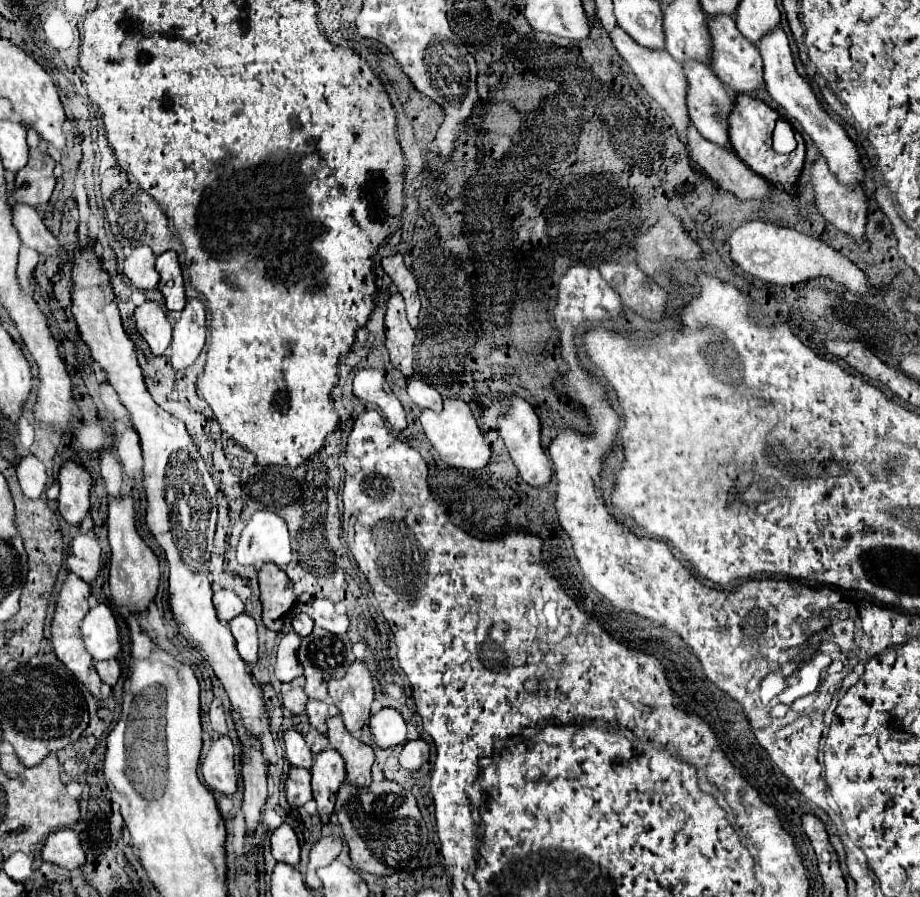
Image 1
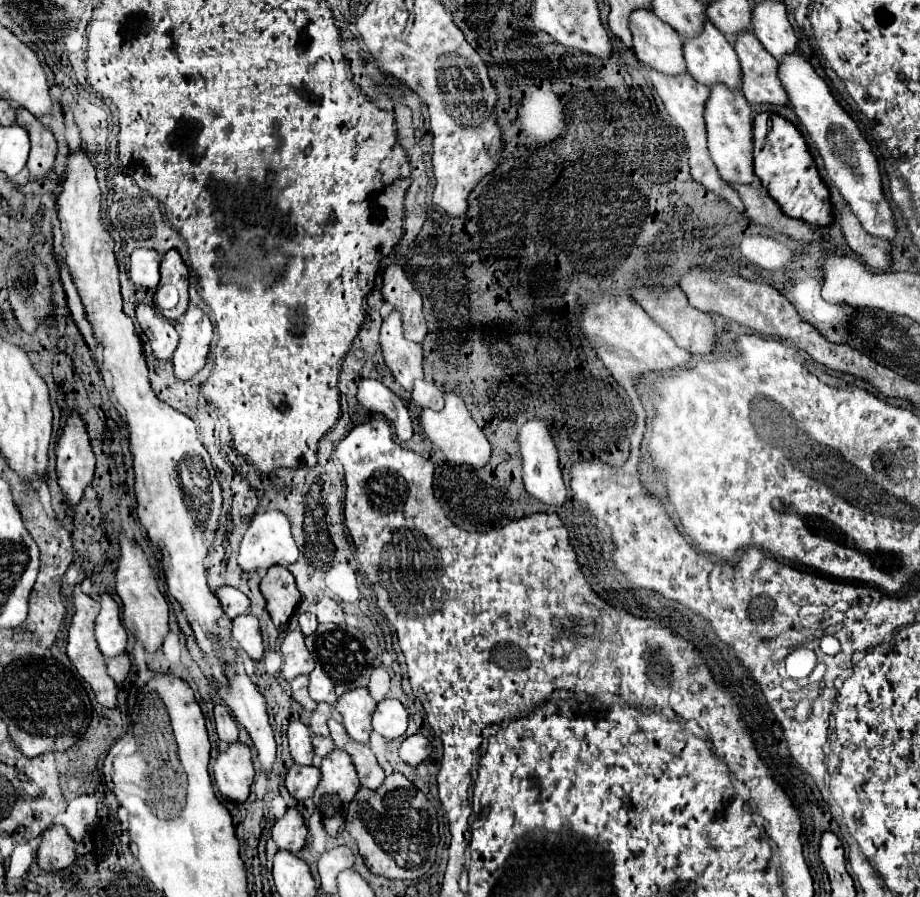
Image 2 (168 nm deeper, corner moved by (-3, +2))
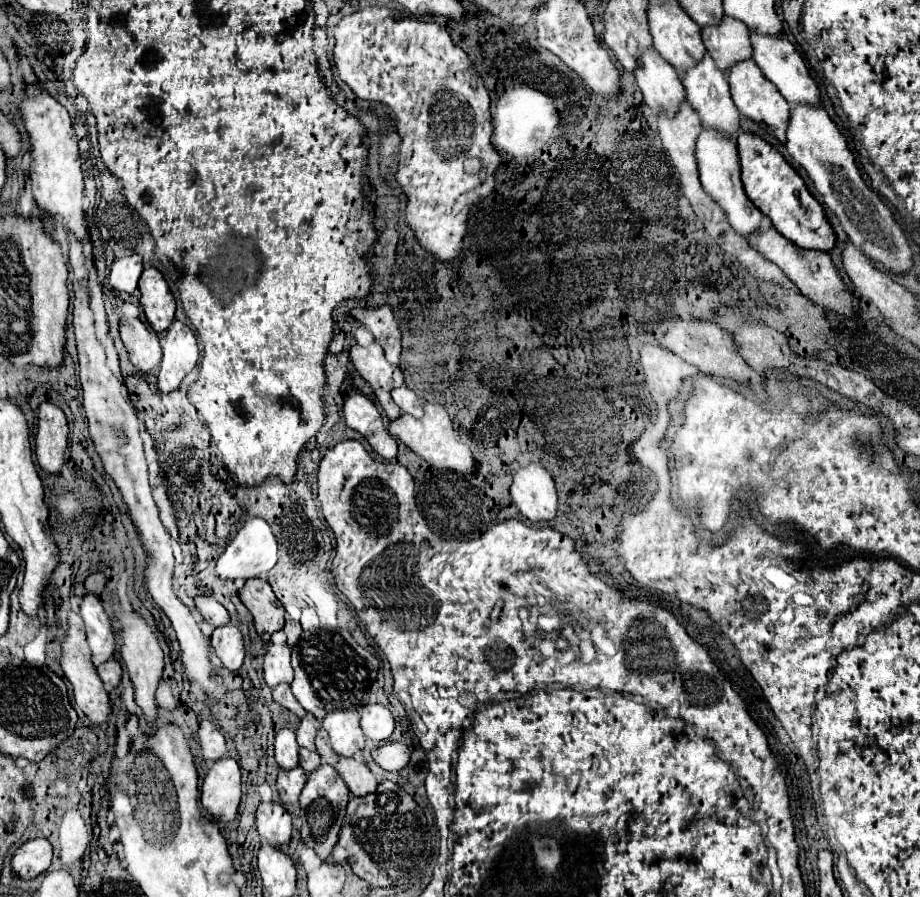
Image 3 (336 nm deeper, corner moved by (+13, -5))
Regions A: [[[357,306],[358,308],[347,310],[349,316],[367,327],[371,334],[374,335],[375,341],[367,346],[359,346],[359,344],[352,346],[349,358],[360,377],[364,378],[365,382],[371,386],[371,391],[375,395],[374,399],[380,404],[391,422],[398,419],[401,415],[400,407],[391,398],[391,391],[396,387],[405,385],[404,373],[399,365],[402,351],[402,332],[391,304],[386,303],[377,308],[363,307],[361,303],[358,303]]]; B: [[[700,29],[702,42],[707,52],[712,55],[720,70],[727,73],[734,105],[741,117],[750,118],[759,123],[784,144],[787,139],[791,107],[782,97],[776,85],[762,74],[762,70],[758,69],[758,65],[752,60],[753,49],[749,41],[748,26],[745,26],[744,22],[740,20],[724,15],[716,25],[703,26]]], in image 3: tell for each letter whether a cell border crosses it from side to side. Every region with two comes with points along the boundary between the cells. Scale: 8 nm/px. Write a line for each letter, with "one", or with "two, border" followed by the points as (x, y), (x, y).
A: two, border (375, 341), (383, 348), (385, 357), (391, 363), (398, 365)
B: two, border (751, 58), (736, 62), (727, 72)

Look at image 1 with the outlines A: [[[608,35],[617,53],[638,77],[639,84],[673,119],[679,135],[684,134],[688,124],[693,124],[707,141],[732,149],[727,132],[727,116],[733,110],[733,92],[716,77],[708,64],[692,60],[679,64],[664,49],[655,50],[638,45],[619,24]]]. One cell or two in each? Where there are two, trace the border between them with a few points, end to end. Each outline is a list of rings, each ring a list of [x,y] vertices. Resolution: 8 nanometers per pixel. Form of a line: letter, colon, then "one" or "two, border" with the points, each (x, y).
A: two, border (680, 64), (686, 81), (685, 104), (690, 123)

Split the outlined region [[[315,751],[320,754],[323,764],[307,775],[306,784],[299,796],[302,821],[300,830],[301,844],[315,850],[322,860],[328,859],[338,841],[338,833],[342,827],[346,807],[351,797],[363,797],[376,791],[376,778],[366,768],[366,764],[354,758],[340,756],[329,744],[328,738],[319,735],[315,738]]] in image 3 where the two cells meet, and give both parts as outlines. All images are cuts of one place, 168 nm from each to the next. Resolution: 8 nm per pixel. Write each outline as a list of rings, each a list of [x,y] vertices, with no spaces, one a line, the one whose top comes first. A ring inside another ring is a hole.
[[[319,735],[315,738],[315,751],[320,754],[323,763],[332,766],[345,782],[351,797],[363,797],[376,791],[376,778],[366,768],[366,764],[354,758],[340,756],[329,744],[328,738]]]
[[[320,764],[316,770],[307,775],[306,784],[298,801],[301,809],[299,818],[302,821],[300,842],[313,848],[322,860],[328,859],[330,852],[333,851],[332,848],[338,841],[338,833],[342,827],[349,799],[351,799],[351,792],[348,791],[344,780],[335,769],[332,769],[332,766]]]

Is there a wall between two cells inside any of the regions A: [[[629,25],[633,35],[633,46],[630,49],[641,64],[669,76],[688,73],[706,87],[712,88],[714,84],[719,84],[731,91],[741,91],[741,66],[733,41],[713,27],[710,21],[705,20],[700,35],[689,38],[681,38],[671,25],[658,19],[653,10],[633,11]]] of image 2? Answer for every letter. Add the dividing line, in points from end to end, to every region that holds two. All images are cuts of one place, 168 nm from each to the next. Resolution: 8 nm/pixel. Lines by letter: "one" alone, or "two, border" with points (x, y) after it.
A: two, border (683, 38), (682, 54), (684, 65), (688, 72)

